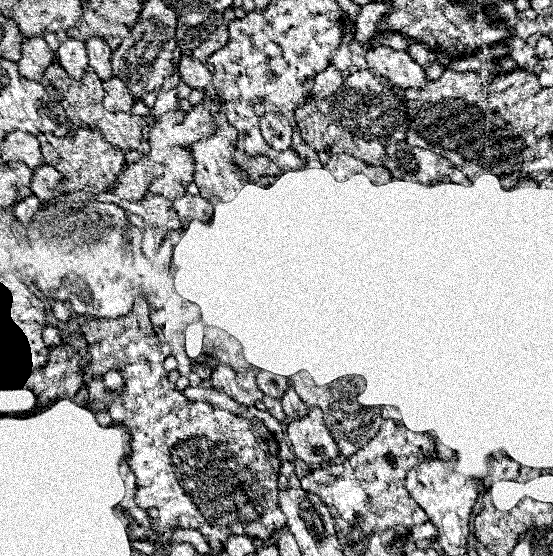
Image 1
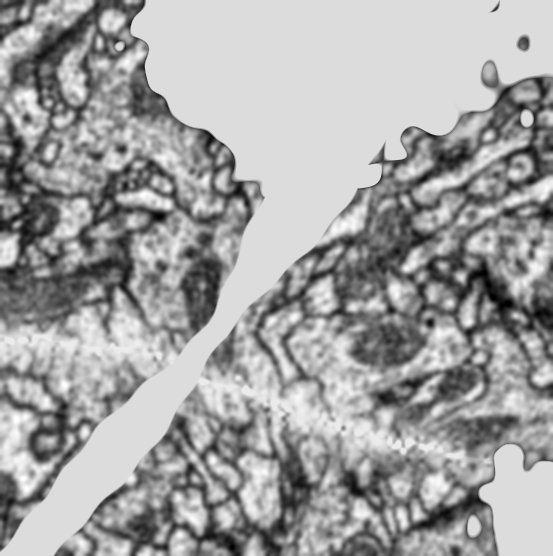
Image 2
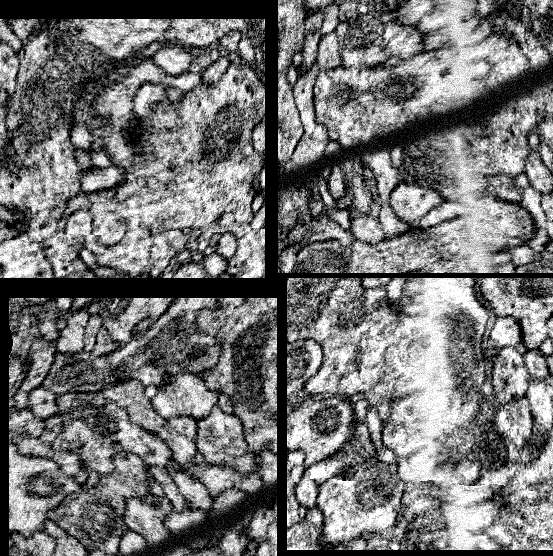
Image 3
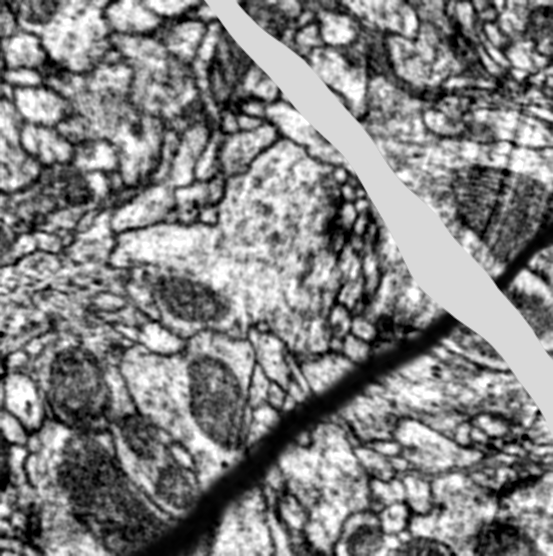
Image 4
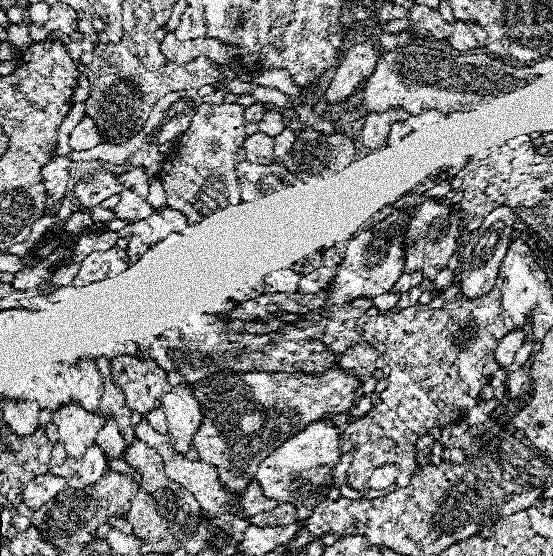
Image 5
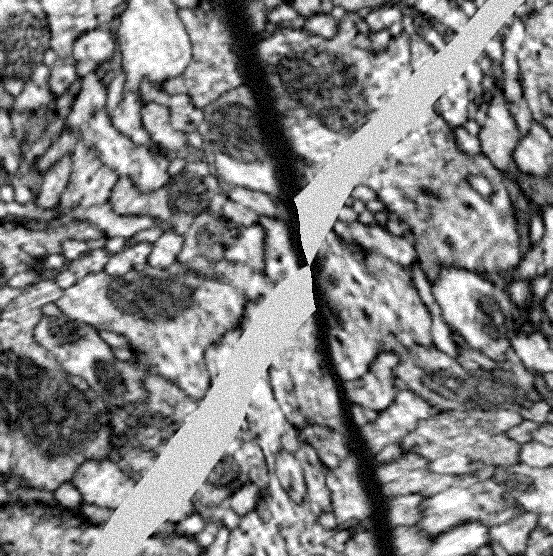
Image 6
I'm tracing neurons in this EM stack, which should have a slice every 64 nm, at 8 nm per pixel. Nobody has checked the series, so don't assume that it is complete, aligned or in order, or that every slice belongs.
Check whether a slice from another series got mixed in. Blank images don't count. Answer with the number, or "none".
none

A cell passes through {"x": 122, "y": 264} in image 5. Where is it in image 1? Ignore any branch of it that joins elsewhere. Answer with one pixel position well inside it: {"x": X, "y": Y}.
{"x": 277, "y": 130}

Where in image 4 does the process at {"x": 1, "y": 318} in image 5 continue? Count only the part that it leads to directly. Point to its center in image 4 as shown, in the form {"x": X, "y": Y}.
{"x": 271, "y": 241}

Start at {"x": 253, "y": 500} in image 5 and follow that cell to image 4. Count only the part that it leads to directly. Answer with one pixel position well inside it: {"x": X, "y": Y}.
{"x": 307, "y": 36}

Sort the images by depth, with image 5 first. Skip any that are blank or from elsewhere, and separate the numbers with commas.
5, 3, 2, 6, 1, 4

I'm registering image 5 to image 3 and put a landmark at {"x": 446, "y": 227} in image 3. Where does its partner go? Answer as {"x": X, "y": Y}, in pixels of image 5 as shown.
{"x": 59, "y": 116}

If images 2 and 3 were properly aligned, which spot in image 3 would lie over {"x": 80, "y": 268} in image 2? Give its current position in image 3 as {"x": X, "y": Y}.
{"x": 138, "y": 352}

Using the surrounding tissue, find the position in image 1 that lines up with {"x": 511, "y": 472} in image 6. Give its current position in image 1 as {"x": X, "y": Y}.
{"x": 49, "y": 120}

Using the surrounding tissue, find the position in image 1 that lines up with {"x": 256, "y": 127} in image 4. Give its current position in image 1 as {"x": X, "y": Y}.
{"x": 140, "y": 239}

